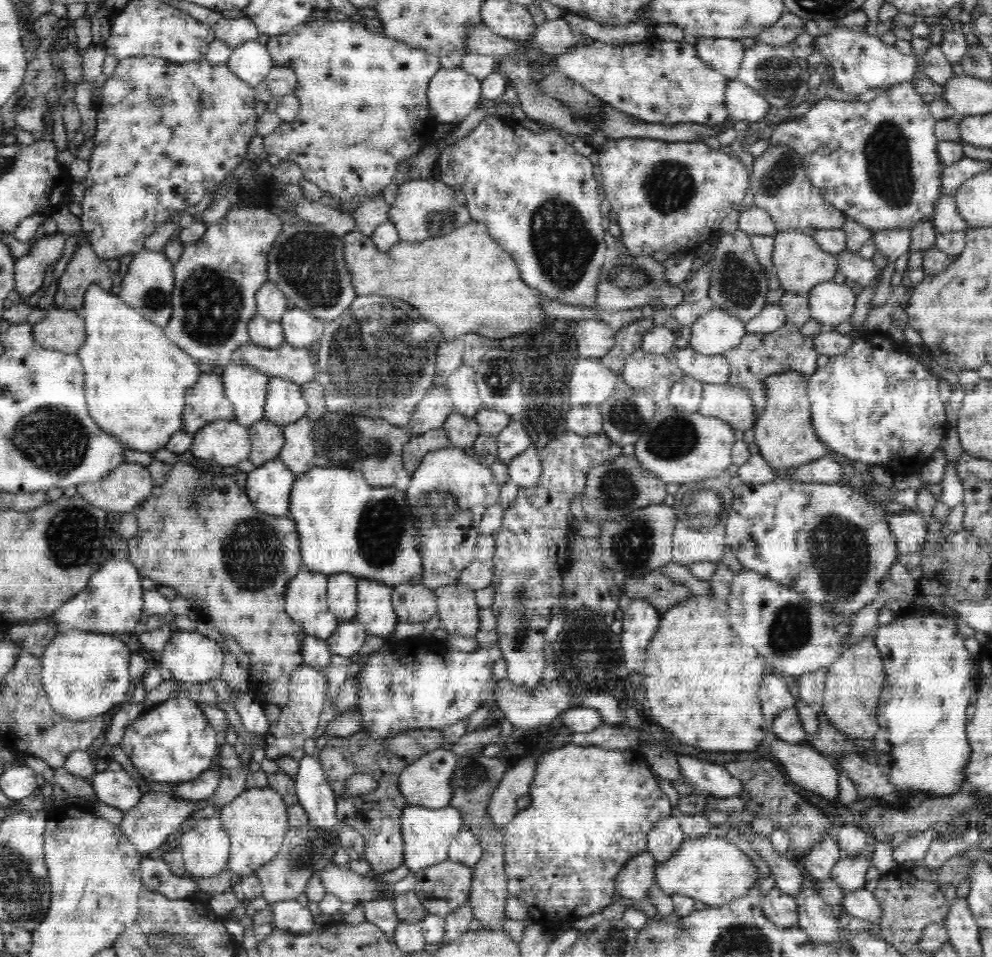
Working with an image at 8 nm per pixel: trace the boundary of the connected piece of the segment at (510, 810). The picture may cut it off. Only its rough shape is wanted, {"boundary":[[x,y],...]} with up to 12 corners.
{"boundary":[[522,757],[504,773],[488,804],[487,818],[503,830],[518,814],[536,759]]}

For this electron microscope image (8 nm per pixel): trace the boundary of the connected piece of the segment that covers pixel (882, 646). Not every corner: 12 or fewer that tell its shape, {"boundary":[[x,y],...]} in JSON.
{"boundary":[[897,615],[872,638],[889,780],[964,784],[973,658],[952,617]]}

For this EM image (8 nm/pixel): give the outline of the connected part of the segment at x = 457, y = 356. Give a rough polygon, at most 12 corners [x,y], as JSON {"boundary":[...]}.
{"boundary":[[462,339],[442,340],[434,385],[446,385],[463,365]]}

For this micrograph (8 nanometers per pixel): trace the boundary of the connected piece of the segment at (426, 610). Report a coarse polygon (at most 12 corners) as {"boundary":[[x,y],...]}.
{"boundary":[[423,584],[392,591],[401,622],[426,622],[437,613],[437,596]]}

